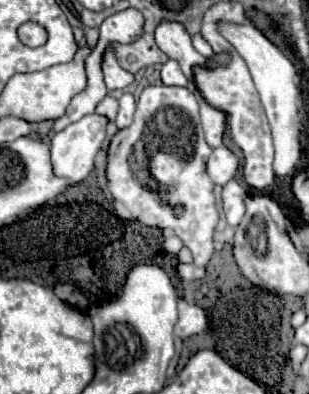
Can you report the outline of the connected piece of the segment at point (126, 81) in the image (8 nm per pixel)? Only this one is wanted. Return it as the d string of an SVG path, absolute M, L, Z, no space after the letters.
M109 50L103 58L103 74L107 90L123 90L135 82L135 76L117 64L113 50Z

